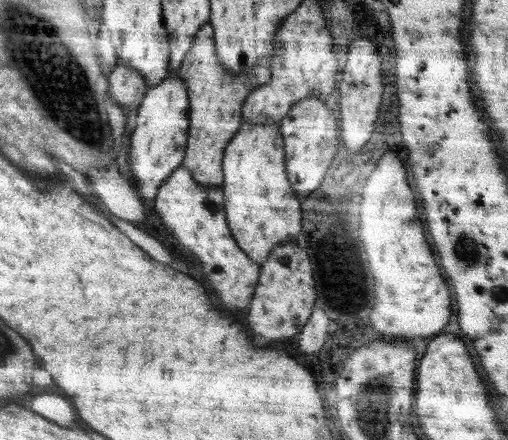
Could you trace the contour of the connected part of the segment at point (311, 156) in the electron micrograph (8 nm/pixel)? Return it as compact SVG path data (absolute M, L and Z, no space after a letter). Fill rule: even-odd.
M310 96L292 105L278 128L285 143L287 176L302 202L309 193L324 184L325 173L341 147L338 118L335 112L326 107L325 101Z

